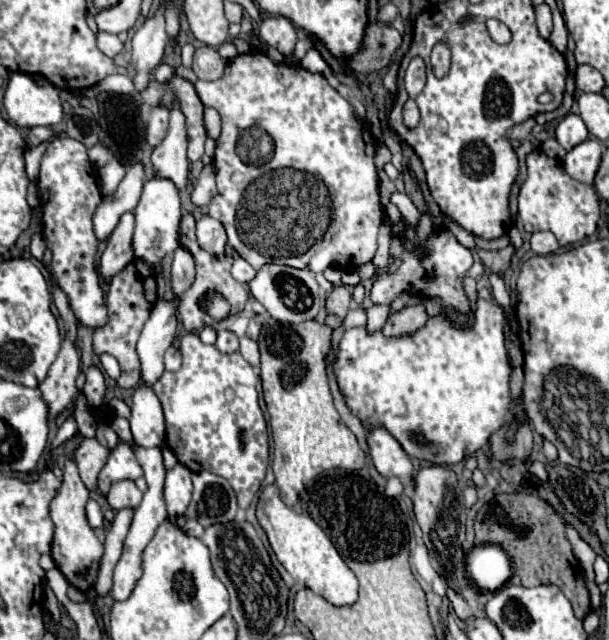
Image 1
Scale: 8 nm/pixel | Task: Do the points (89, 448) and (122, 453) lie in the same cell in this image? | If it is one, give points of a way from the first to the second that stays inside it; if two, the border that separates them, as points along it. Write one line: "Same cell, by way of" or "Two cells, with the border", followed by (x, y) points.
Two cells, with the border (97, 488), (97, 478), (99, 472), (103, 469), (103, 466), (107, 463), (110, 454), (110, 449)

